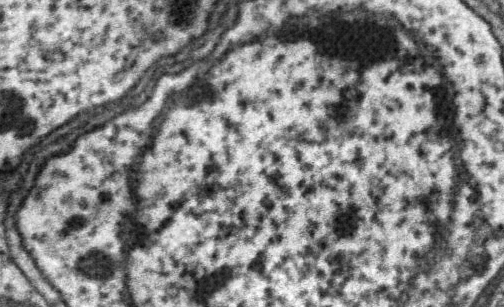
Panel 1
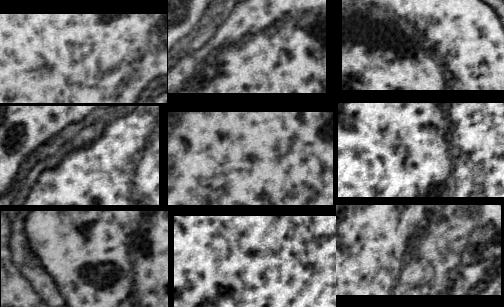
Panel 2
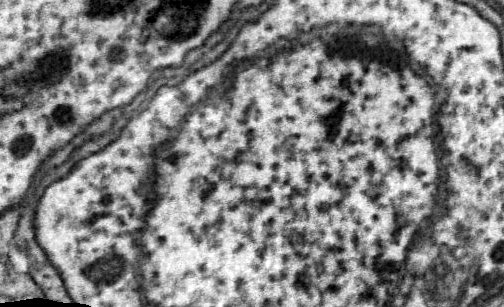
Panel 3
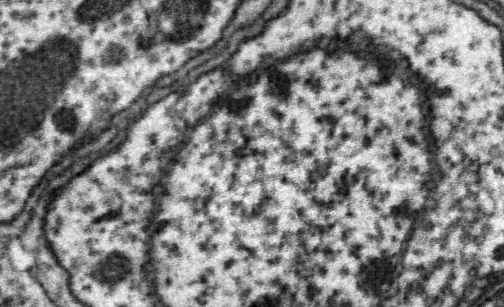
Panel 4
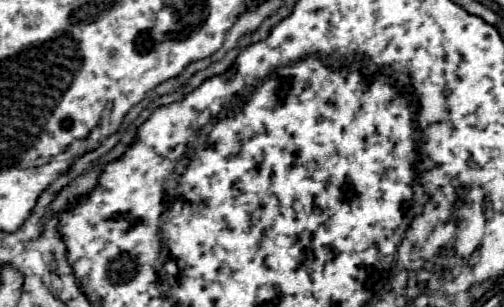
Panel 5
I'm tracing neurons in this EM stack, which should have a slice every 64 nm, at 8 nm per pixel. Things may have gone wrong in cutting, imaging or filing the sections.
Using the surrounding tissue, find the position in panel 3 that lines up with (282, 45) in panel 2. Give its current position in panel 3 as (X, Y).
(292, 55)

